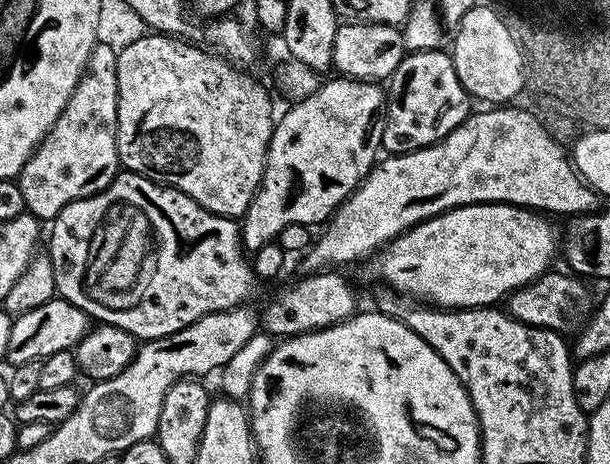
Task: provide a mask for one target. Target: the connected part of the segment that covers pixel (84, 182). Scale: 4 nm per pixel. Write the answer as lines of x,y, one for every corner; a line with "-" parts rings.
90,76
79,79
61,116
19,173
17,181
21,196
25,196
26,213
40,220
53,220
61,208
74,202
82,203
83,198
91,198
110,187
121,170
117,148
118,107
119,94
114,81
98,82

